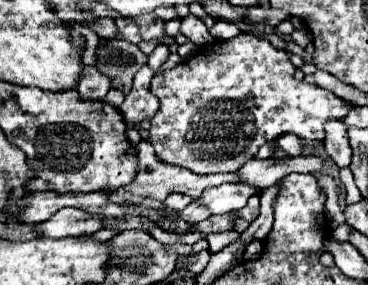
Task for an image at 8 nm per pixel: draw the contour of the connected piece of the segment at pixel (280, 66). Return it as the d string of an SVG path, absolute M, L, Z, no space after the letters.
M241 33L229 41L205 45L171 71L155 75L151 81L151 93L159 99L159 111L151 119L149 141L155 147L157 159L201 175L229 173L253 159L261 145L271 143L285 133L293 133L301 139L321 141L325 135L325 121L343 119L351 105L327 89L291 77L295 67L289 65L287 57L289 55L285 51L275 49L269 41Z

